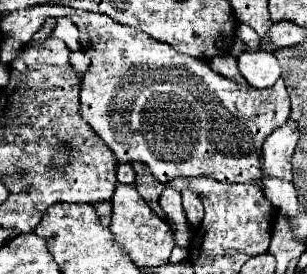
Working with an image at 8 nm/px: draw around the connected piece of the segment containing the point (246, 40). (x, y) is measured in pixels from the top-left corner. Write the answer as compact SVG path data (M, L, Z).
M238 25L238 39L246 45L246 51L258 51L260 47L258 33L248 25Z

